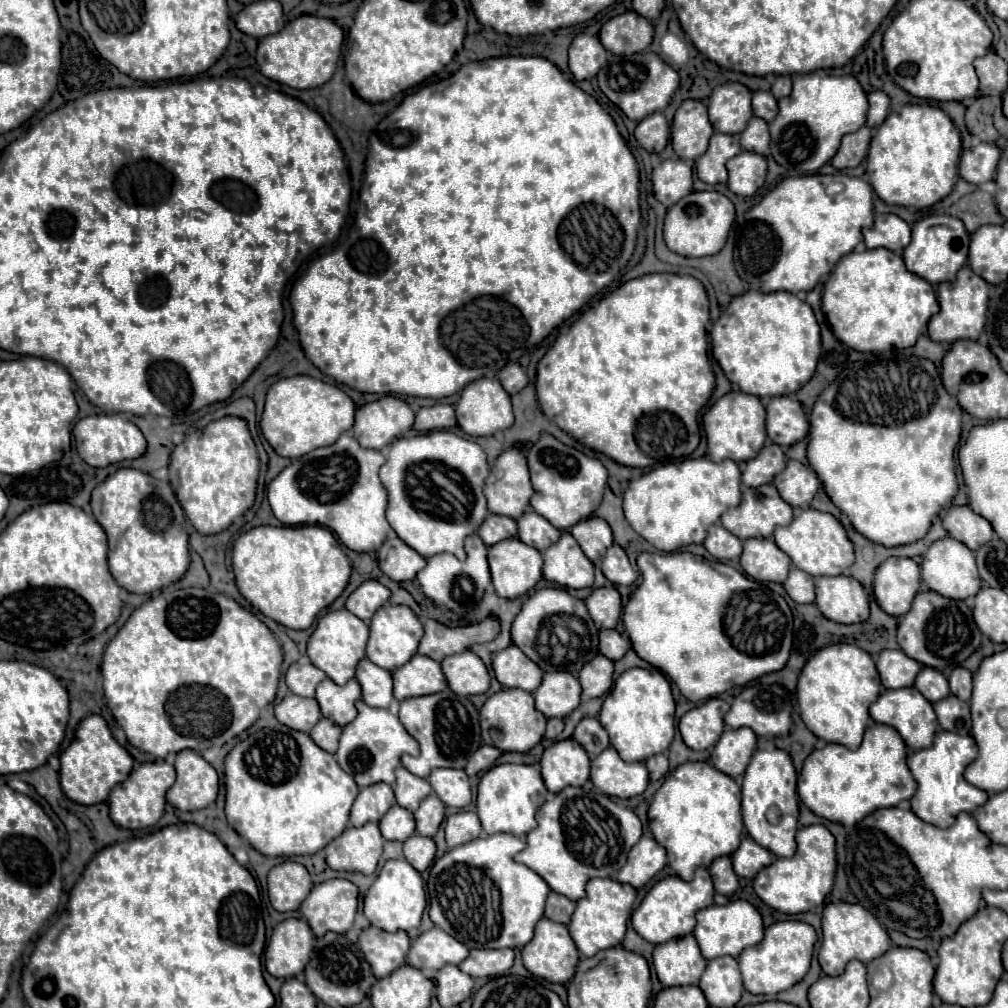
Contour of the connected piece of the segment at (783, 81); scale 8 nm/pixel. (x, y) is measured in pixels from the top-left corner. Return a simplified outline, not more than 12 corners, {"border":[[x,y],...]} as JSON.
{"border":[[788,75],[776,77],[772,95],[776,99],[788,97],[792,81]]}

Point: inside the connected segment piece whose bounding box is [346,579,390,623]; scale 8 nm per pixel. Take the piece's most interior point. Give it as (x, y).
(364, 602)

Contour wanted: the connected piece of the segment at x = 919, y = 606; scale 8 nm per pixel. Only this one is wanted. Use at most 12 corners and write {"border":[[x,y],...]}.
{"border":[[918,593],[898,623],[910,659],[958,667],[982,633],[964,601]]}

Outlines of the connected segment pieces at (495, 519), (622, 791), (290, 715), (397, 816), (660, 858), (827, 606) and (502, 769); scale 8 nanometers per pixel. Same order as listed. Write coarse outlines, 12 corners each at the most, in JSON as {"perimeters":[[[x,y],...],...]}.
{"perimeters":[[[488,515],[478,537],[490,547],[516,537],[516,521]],[[614,747],[592,759],[590,779],[602,793],[644,793],[644,763],[626,763]],[[286,695],[274,707],[282,725],[308,733],[322,717],[318,703]],[[392,805],[380,819],[380,833],[388,841],[414,835],[414,815]],[[644,835],[616,881],[642,889],[666,865],[666,851]],[[818,577],[816,607],[836,623],[868,619],[854,577]],[[496,765],[478,785],[488,835],[526,837],[548,789],[534,765]]]}

